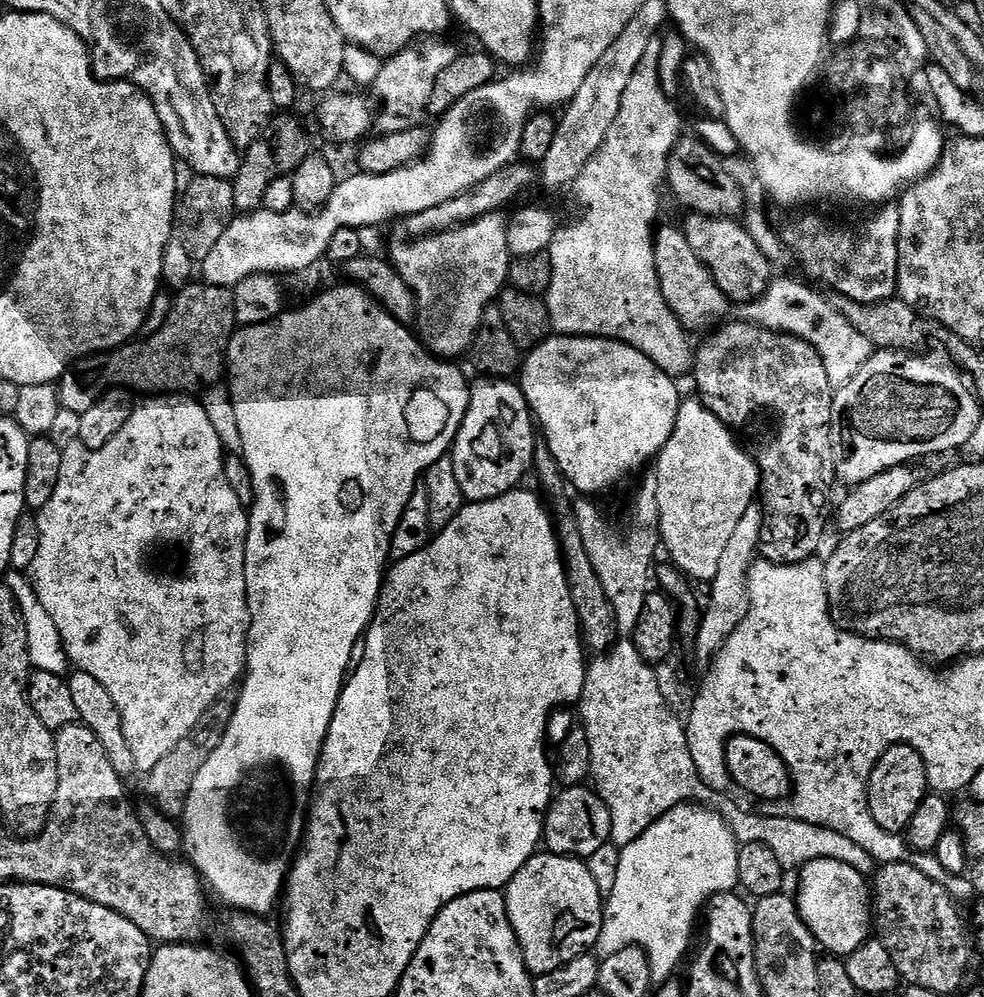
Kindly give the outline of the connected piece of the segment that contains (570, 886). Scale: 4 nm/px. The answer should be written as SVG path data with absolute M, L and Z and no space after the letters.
M541 851L529 858L526 866L518 870L518 874L514 874L503 893L508 921L520 947L520 957L533 977L550 974L551 971L556 971L564 964L573 962L589 950L595 949L596 940L600 936L600 926L604 921L604 900L598 882L594 882L583 859Z

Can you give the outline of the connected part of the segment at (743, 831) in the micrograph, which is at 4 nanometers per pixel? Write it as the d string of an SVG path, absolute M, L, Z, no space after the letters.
M709 789L706 795L708 795L707 807L725 819L739 845L766 845L768 849L773 851L775 858L781 863L785 872L799 871L810 861L816 859L840 861L852 866L865 876L871 875L875 871L876 863L873 857L844 834L826 827L814 826L812 823L806 823L805 820L799 820L795 816L784 818L748 812L738 806L737 802L730 798L729 793Z

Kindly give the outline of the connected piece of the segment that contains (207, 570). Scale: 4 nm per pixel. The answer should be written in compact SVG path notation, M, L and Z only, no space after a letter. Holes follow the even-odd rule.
M160 394L148 398L145 404L137 403L130 418L106 446L93 452L79 442L62 449L64 457L60 463L60 477L52 489L52 497L44 503L38 512L38 550L30 569L30 583L36 590L40 605L50 614L54 626L64 643L64 652L69 661L85 672L85 677L97 680L110 694L120 712L120 731L124 737L127 755L146 774L185 740L195 728L201 727L204 715L212 708L212 703L231 686L241 679L246 664L246 637L248 634L248 595L244 577L244 539L248 536L248 512L230 486L224 473L226 451L208 412L196 398L185 398L180 394ZM158 542L180 544L184 550L195 554L193 564L184 578L156 578L150 572L150 552Z

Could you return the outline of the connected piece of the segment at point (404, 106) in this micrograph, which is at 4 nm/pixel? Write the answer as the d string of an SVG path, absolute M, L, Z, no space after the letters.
M425 36L417 38L394 56L389 56L383 61L381 73L374 85L378 102L378 111L375 113L374 128L381 136L398 134L402 130L419 128L425 122L424 116L428 112L428 103L434 94L434 82L450 62L454 62L458 49L448 38Z

